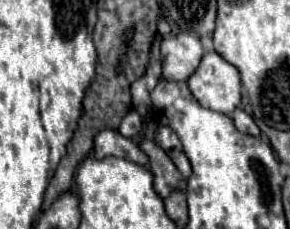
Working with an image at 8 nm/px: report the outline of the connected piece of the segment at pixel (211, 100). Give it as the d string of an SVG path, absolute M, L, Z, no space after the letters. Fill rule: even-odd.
M216 51L204 53L198 69L188 77L186 83L188 83L190 91L192 91L192 95L198 99L198 103L204 109L212 109L212 111L228 115L240 105L240 73L238 73L238 69L234 65L224 61Z

